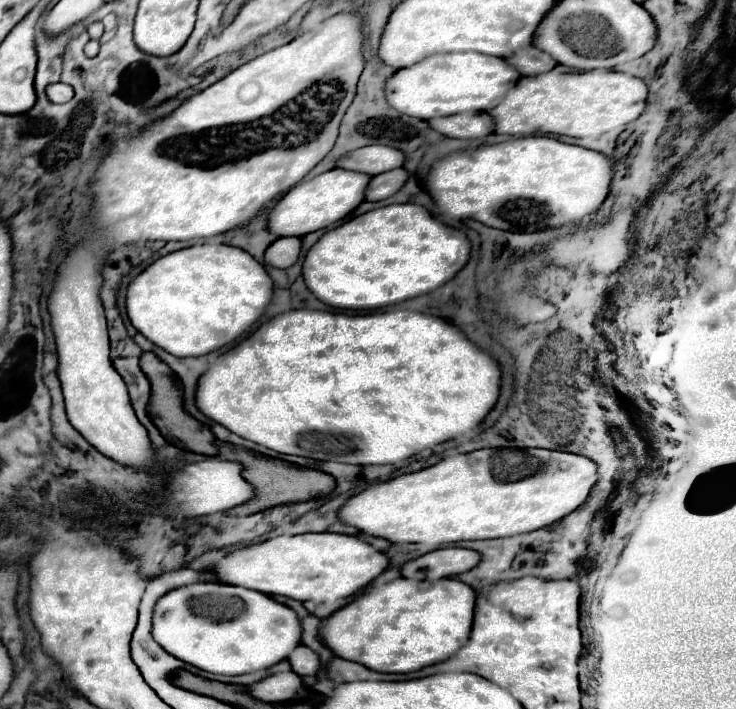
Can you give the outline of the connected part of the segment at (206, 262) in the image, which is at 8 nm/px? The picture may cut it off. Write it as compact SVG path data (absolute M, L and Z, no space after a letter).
M195 244L195 246L189 246L189 248L183 248L183 250L177 250L177 252L171 252L167 256L161 256L157 258L153 264L149 264L141 274L137 274L129 286L127 286L127 298L125 298L125 306L127 306L127 316L131 320L131 324L147 338L151 340L153 344L159 344L159 348L167 350L167 352L173 352L173 356L203 356L207 352L213 352L225 344L231 344L235 340L239 340L241 336L245 336L247 332L251 332L253 324L261 318L261 314L265 312L267 304L271 302L271 296L273 296L273 284L271 284L271 278L267 276L265 268L251 256L247 254L245 250L241 248L235 248L235 246L227 246L227 244Z

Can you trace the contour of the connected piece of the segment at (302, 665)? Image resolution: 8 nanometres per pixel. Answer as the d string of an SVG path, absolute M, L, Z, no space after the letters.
M299 644L289 654L287 660L289 660L293 672L299 674L299 676L315 676L317 670L319 670L319 658L317 658L317 654L311 648L303 646L303 644Z

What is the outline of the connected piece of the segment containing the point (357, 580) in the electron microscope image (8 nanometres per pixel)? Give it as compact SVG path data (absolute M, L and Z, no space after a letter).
M297 534L275 536L265 542L239 548L221 558L213 572L225 584L259 590L271 596L287 596L299 602L329 602L347 598L365 588L387 568L387 556L367 542L345 534Z

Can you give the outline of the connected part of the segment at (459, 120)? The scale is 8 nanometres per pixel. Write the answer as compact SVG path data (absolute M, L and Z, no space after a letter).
M461 112L453 116L439 116L427 122L433 130L447 138L483 138L493 132L493 120L487 112Z

